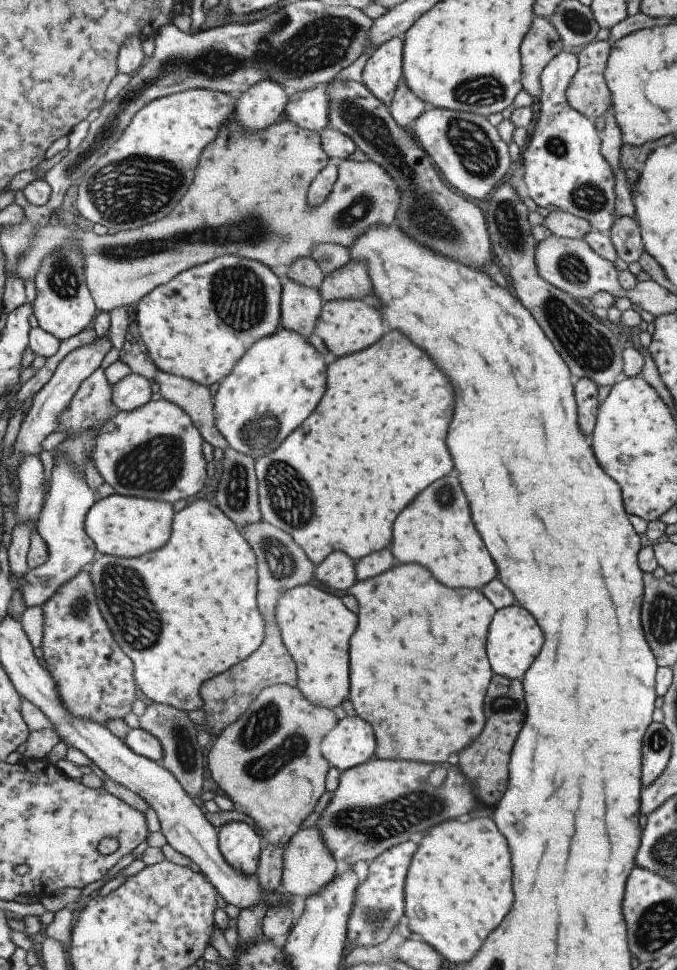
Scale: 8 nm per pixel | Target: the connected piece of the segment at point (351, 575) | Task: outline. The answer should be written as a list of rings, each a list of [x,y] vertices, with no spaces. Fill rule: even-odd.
[[[329,552],[319,564],[314,565],[312,576],[323,588],[340,595],[356,583],[354,562],[343,552]]]

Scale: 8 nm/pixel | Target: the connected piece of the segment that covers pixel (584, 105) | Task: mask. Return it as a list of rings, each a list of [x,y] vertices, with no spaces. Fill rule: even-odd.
[[[593,41],[581,48],[577,57],[577,70],[565,90],[569,106],[593,122],[610,107],[610,94],[603,78],[611,44]]]

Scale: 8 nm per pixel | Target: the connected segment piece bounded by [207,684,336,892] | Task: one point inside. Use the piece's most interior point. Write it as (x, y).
(275, 783)

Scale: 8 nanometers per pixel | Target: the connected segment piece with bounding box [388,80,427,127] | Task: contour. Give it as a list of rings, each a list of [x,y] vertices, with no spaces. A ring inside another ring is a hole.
[[[400,80],[388,106],[388,112],[393,117],[393,120],[400,127],[406,127],[409,122],[413,122],[426,108],[425,102],[421,102],[421,100],[403,84],[403,80]]]

